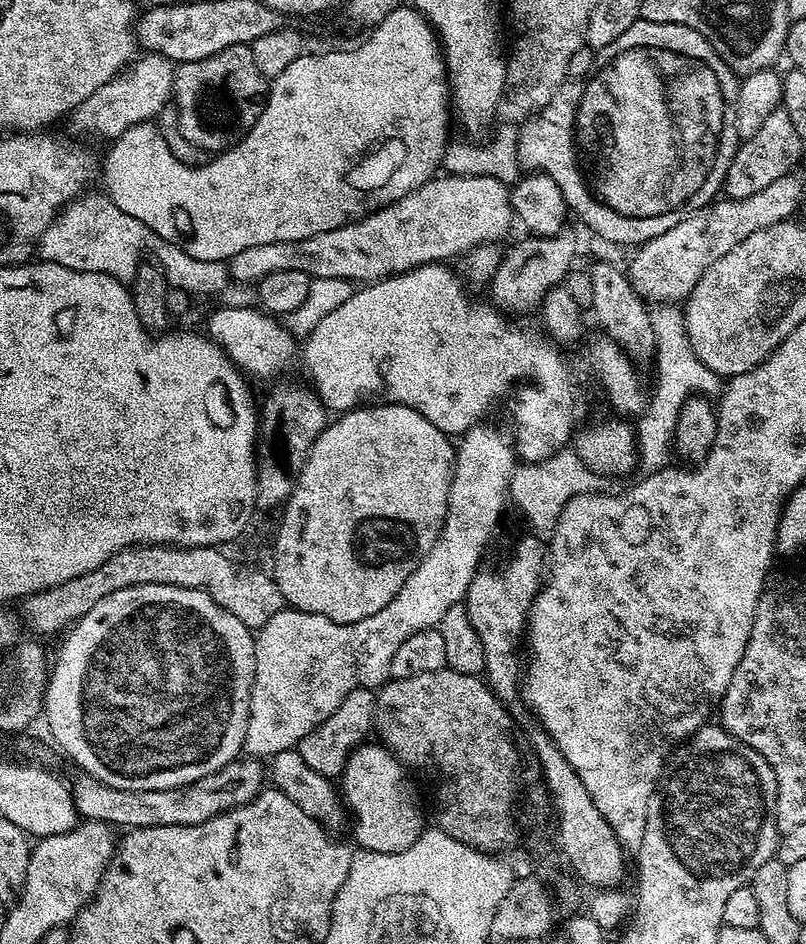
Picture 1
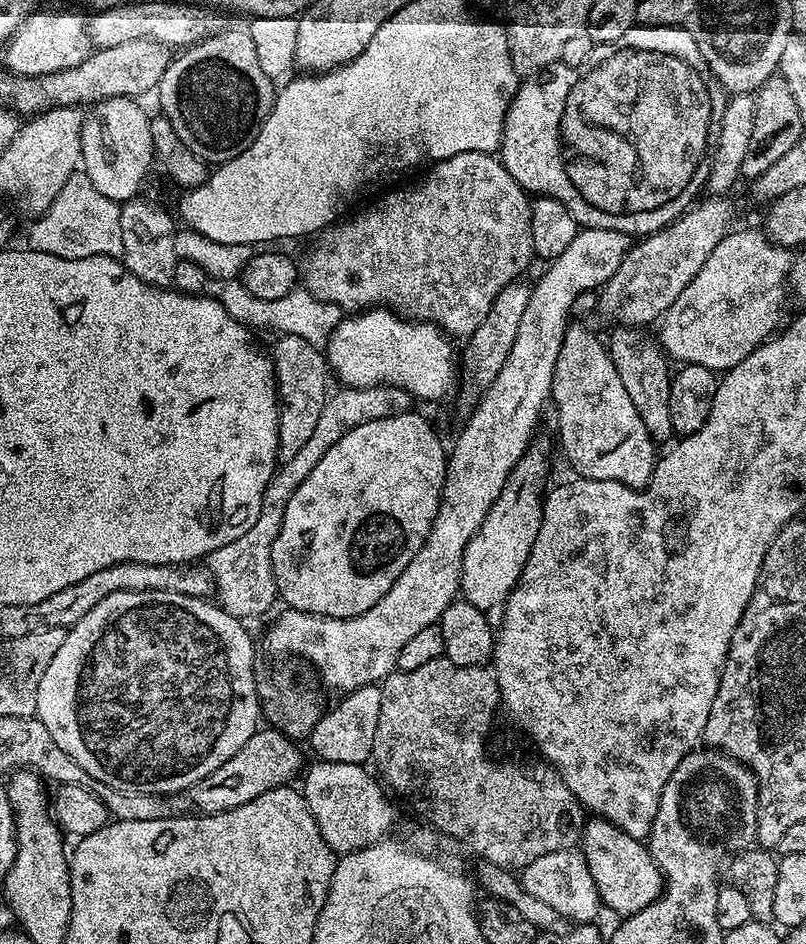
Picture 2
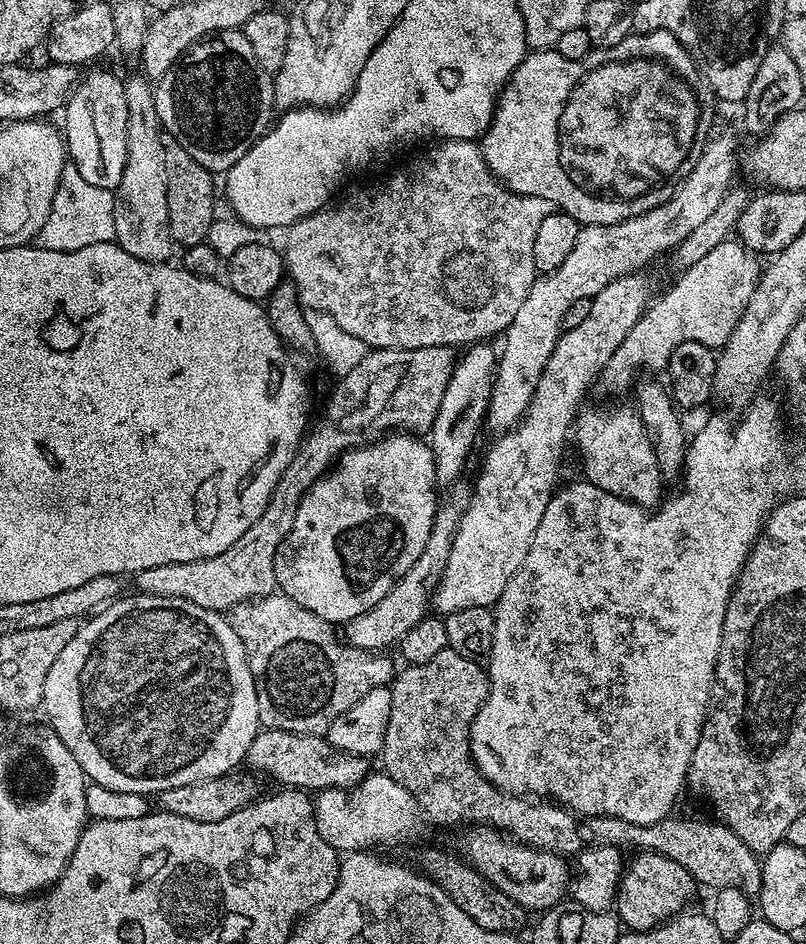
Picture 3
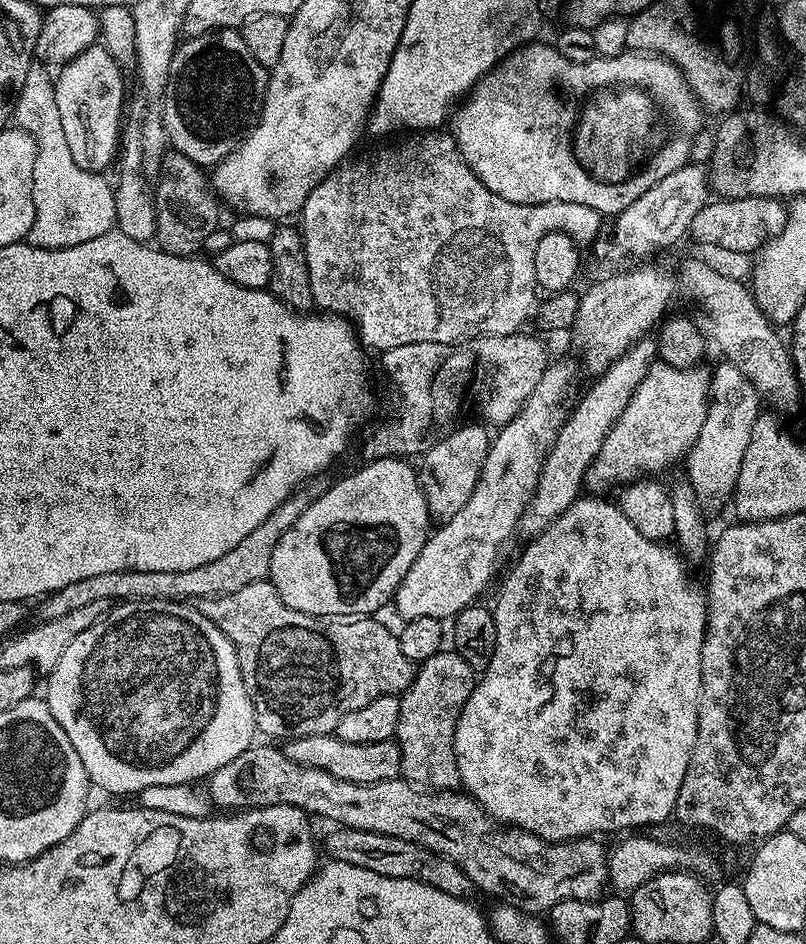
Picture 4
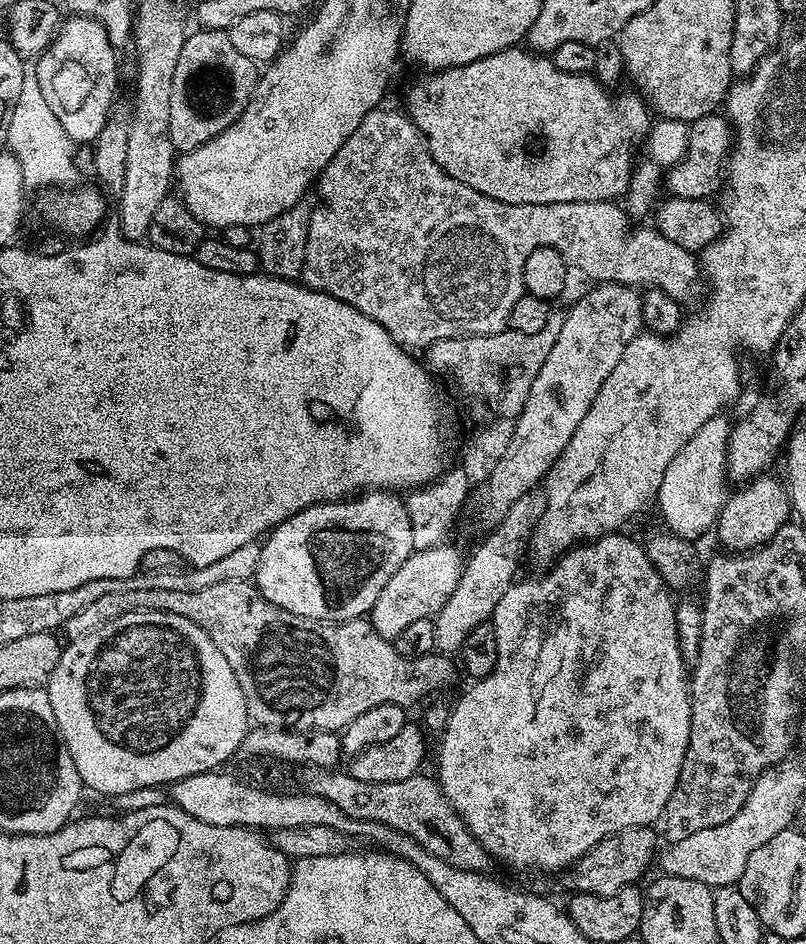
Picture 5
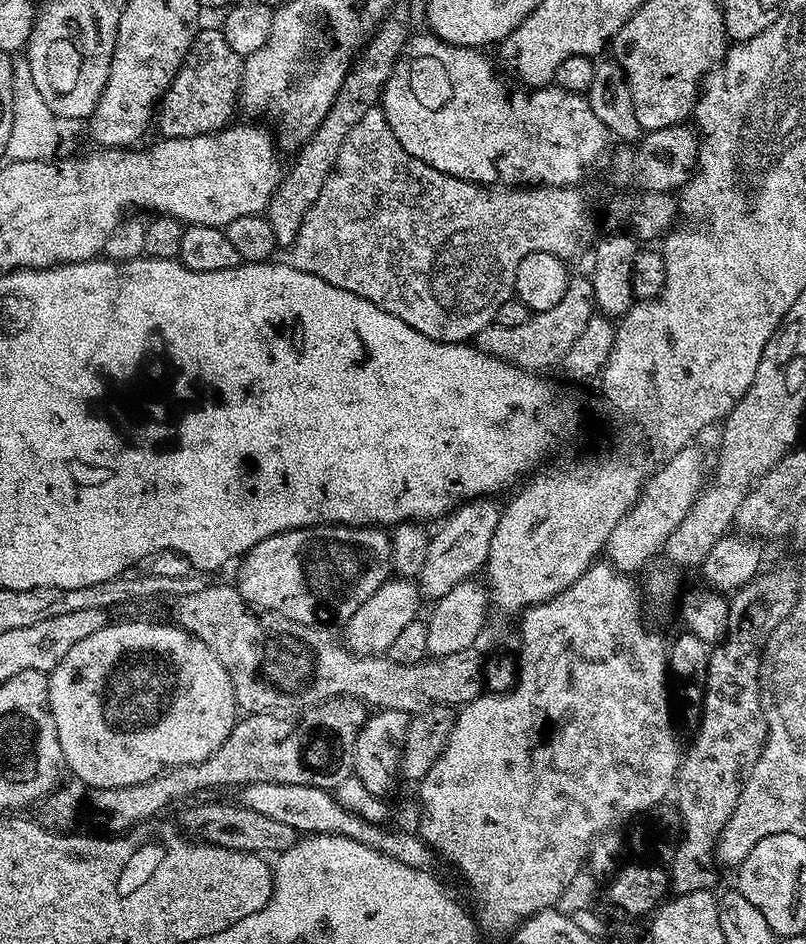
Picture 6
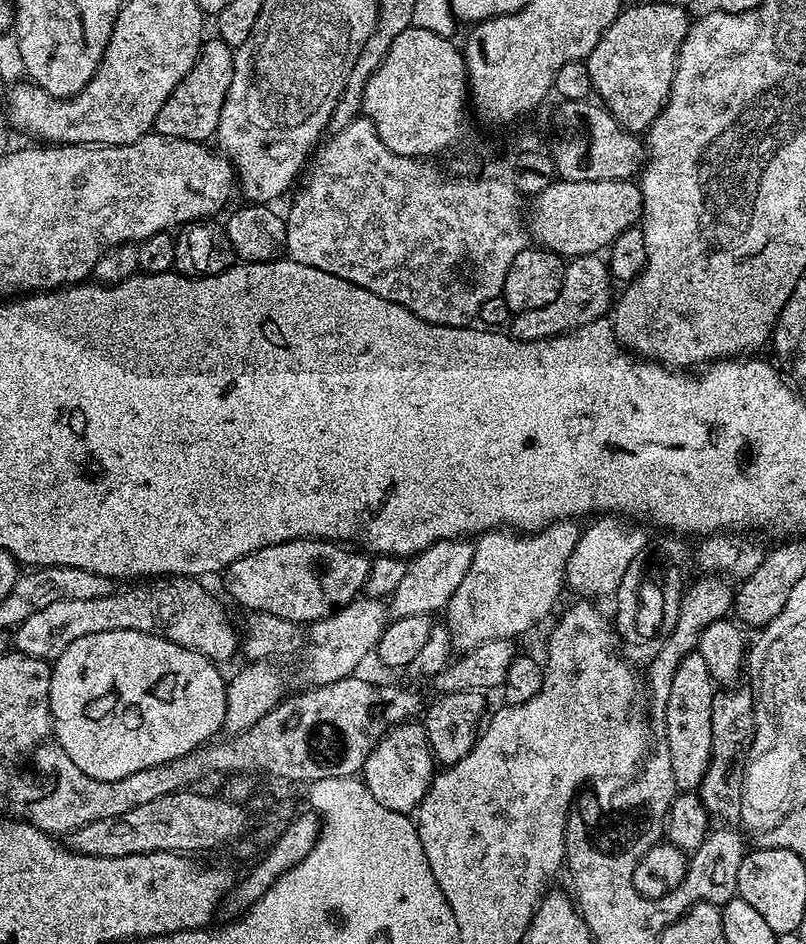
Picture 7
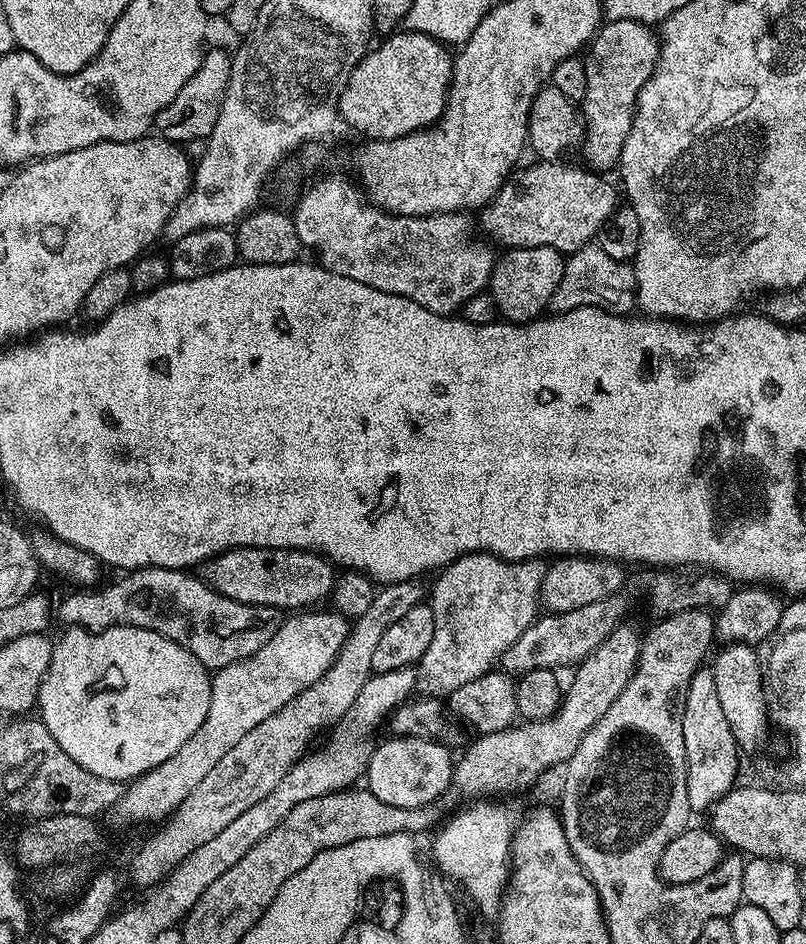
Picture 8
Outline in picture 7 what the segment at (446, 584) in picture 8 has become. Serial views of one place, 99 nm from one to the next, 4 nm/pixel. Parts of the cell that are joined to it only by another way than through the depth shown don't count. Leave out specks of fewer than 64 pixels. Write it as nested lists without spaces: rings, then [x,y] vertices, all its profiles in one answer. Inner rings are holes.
[[[557,520],[535,534],[517,534],[512,530],[483,533],[475,541],[466,576],[462,578],[462,582],[458,582],[458,588],[449,598],[446,627],[448,635],[452,637],[451,647],[469,650],[487,640],[517,638],[523,632],[530,631],[539,620],[546,619],[560,596],[560,587],[565,587],[568,559],[570,554],[574,554],[574,546],[582,535],[581,525],[578,525],[579,523],[570,520]]]

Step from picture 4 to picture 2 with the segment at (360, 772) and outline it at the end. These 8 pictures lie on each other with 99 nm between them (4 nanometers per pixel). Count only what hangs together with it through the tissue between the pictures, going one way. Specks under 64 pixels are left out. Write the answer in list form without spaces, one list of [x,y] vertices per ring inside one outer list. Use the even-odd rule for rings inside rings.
[[[271,726],[261,727],[246,742],[246,746],[242,746],[242,750],[234,754],[234,758],[222,762],[218,770],[206,774],[206,778],[187,788],[186,797],[188,796],[188,804],[192,807],[189,809],[200,814],[229,812],[266,794],[266,790],[285,787],[302,772],[300,752],[296,749],[296,744],[295,739],[285,736]]]

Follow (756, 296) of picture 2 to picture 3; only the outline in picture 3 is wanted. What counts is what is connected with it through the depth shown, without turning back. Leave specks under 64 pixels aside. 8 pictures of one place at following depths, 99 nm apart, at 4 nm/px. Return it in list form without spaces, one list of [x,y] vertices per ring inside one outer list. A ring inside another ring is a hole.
[[[729,238],[714,246],[706,258],[683,269],[680,277],[649,303],[638,322],[634,322],[630,334],[626,334],[622,346],[614,350],[610,362],[606,362],[600,372],[598,388],[612,396],[622,395],[637,383],[639,368],[645,368],[648,374],[663,373],[670,362],[670,354],[684,342],[701,343],[713,350],[723,348],[760,281],[762,264],[756,260],[759,259],[739,239]]]

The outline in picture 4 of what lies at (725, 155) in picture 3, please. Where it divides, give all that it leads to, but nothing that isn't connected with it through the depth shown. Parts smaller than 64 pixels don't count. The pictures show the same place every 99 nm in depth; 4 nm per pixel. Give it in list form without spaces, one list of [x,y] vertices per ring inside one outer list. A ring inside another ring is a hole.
[[[688,164],[666,173],[657,184],[656,181],[649,183],[646,194],[630,202],[630,206],[615,217],[612,237],[600,248],[601,258],[616,264],[619,260],[636,260],[639,256],[652,256],[663,248],[674,247],[683,236],[691,233],[694,217],[709,200],[708,173],[701,165],[699,168],[696,164]]]

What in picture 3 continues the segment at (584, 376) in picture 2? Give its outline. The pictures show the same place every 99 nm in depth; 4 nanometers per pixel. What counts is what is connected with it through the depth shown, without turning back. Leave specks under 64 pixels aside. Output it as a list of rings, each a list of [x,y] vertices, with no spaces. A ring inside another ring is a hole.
[[[585,407],[577,415],[574,425],[574,448],[576,444],[577,450],[580,451],[580,464],[584,467],[583,479],[598,486],[598,490],[606,490],[618,498],[637,504],[639,508],[655,509],[665,495],[666,481],[658,470],[658,458],[654,458],[652,443],[642,426],[639,415],[631,407],[628,407],[629,409],[587,408]]]

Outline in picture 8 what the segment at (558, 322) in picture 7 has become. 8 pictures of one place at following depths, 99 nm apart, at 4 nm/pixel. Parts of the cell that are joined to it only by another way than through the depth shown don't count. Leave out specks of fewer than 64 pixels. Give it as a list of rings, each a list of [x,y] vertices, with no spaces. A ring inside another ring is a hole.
[[[595,243],[579,248],[565,259],[562,282],[555,284],[551,292],[551,311],[556,314],[579,308],[602,308],[605,312],[626,314],[630,308],[637,307],[635,271],[625,261],[610,258]]]

